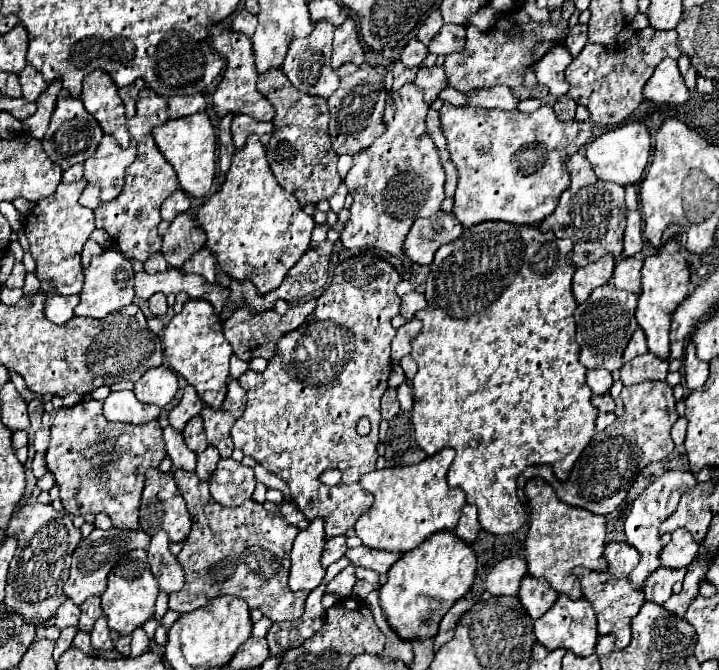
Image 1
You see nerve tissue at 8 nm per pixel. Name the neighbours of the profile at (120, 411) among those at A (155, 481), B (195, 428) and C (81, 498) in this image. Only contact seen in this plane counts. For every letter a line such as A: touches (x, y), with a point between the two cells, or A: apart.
A: apart
B: apart
C: touches (122, 421)

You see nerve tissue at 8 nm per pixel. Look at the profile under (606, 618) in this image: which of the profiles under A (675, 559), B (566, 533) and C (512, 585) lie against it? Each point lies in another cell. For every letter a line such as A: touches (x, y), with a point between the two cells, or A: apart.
A: apart
B: touches (605, 559)
C: apart

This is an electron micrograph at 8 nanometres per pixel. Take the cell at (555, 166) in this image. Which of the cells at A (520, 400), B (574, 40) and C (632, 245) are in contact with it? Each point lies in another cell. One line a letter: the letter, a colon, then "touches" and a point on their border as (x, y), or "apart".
A: touches (502, 221)
B: apart
C: apart

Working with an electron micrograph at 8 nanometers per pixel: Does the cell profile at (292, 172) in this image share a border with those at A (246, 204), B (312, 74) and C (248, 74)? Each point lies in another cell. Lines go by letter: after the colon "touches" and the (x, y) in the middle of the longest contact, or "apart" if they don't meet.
A: touches (277, 180)
B: touches (297, 88)
C: touches (265, 97)

